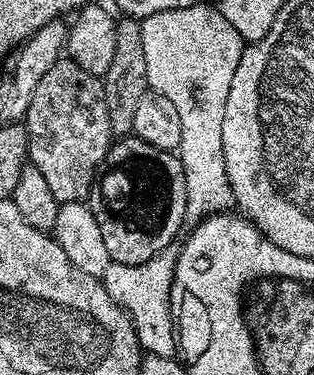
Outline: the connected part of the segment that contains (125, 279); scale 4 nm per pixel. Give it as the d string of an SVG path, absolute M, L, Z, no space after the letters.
M172 253L156 254L143 264L128 266L110 262L103 281L109 295L125 309L137 329L137 339L142 351L160 358L171 358L178 353L175 319L169 305L169 293L173 287L173 268L175 258Z

